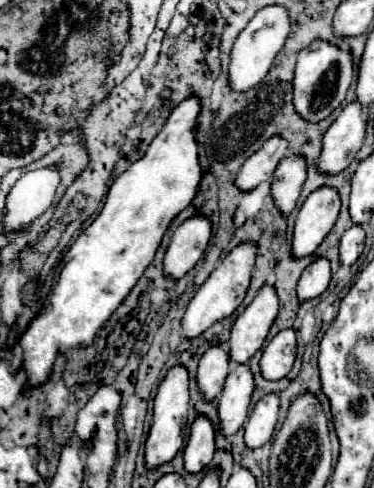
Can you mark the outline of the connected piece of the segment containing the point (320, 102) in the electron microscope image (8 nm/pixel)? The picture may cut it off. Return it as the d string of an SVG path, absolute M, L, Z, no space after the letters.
M317 39L305 47L297 57L293 79L293 103L297 113L307 121L321 121L333 109L341 105L353 79L353 57L347 49L341 49L329 41Z

